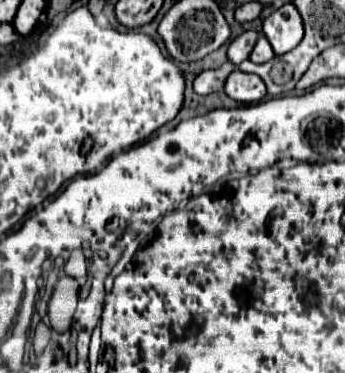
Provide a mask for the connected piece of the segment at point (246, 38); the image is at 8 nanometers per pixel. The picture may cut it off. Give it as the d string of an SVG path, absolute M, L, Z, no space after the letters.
M245 31L245 33L241 33L239 37L235 37L235 39L231 41L229 49L227 49L229 61L231 61L235 67L239 67L239 63L245 61L245 59L249 57L249 53L253 51L255 41L257 41L257 33L255 33L255 31Z

